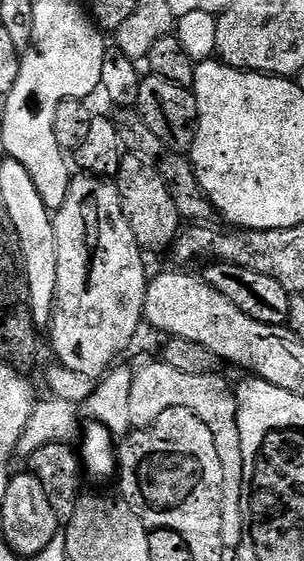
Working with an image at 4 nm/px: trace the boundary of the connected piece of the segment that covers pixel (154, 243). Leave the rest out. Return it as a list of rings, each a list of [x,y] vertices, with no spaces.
[[[126,154],[122,158],[121,168],[115,177],[117,192],[121,194],[121,208],[127,217],[127,225],[131,225],[131,233],[135,233],[135,241],[141,246],[142,252],[168,252],[173,246],[173,240],[183,230],[181,214],[179,209],[175,209],[175,201],[167,181],[163,181],[156,165],[140,154],[132,154]]]

